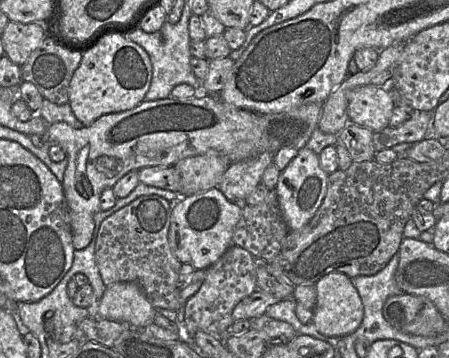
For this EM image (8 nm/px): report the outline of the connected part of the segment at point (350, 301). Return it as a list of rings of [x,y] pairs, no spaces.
[[[329,273],[315,283],[316,304],[312,324],[323,335],[353,333],[363,319],[363,304],[351,278]]]

